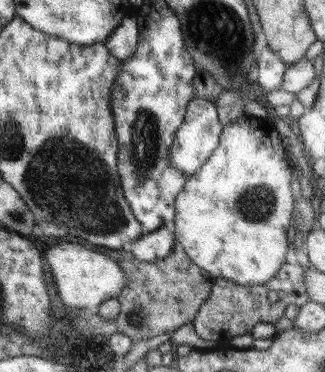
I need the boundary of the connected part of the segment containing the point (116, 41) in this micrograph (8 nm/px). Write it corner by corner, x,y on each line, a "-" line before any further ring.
127,16
107,37
105,43
117,60
126,61
131,58
137,48
140,30
136,17

